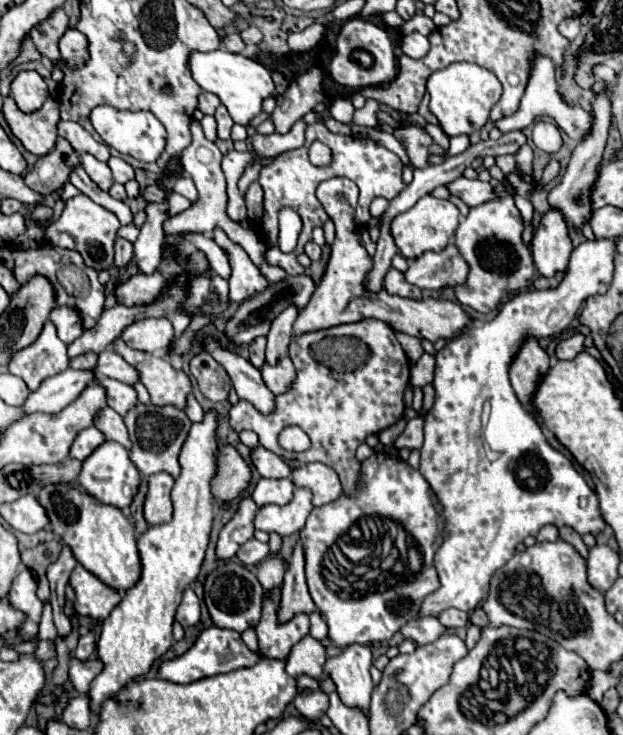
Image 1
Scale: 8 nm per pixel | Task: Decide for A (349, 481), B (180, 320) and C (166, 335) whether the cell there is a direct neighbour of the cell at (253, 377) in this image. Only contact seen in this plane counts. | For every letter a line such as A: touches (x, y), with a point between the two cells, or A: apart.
A: touches (257, 408)
B: apart
C: apart

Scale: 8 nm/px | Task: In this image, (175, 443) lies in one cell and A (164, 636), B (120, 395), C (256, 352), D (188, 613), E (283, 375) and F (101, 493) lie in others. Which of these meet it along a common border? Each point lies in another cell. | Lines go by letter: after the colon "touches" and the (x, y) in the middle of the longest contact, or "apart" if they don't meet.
A: touches (180, 451)
B: touches (130, 409)
C: apart
D: apart
E: apart
F: touches (135, 465)

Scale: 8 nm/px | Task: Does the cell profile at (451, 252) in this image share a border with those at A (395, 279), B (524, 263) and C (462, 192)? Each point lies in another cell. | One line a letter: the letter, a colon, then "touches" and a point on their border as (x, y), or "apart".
A: touches (411, 283)
B: touches (465, 263)
C: apart

